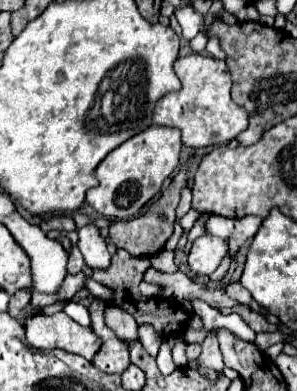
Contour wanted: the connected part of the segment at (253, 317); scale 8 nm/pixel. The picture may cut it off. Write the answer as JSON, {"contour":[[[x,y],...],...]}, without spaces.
{"contour":[[[236,306],[236,308],[232,308],[232,312],[236,312],[236,314],[240,314],[242,316],[242,320],[254,330],[254,332],[276,332],[276,326],[274,324],[270,324],[264,316],[260,316],[260,314],[256,314],[254,310],[250,310],[248,306]]]}

